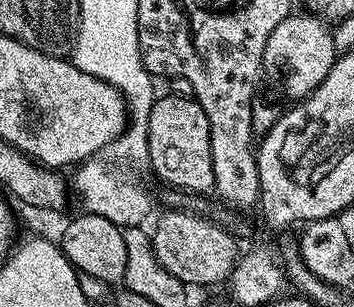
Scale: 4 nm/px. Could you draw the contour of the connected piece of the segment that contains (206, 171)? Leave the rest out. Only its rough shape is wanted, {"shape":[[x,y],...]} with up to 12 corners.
{"shape":[[171,93],[149,117],[149,166],[166,187],[210,193],[207,116]]}

